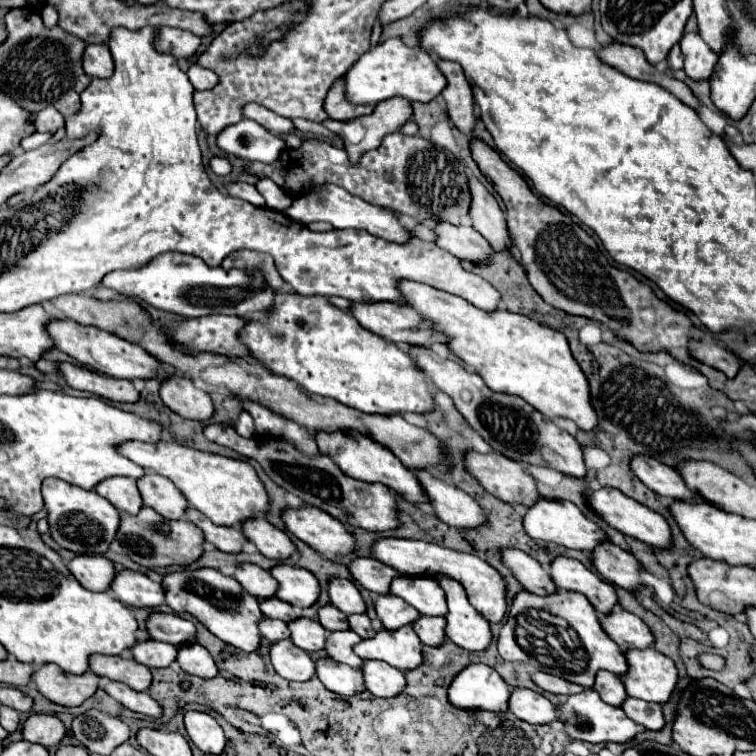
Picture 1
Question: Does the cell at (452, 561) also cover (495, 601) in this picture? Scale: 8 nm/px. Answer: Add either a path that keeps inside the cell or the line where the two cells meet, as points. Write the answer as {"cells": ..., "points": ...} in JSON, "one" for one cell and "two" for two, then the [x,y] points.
{"cells":"one","points":[[478,579]]}

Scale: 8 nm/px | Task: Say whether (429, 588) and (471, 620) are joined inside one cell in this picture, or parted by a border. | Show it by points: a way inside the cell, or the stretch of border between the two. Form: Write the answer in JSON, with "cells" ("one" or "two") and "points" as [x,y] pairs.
{"cells":"two","points":[[432,576],[445,592],[448,607],[445,616]]}

